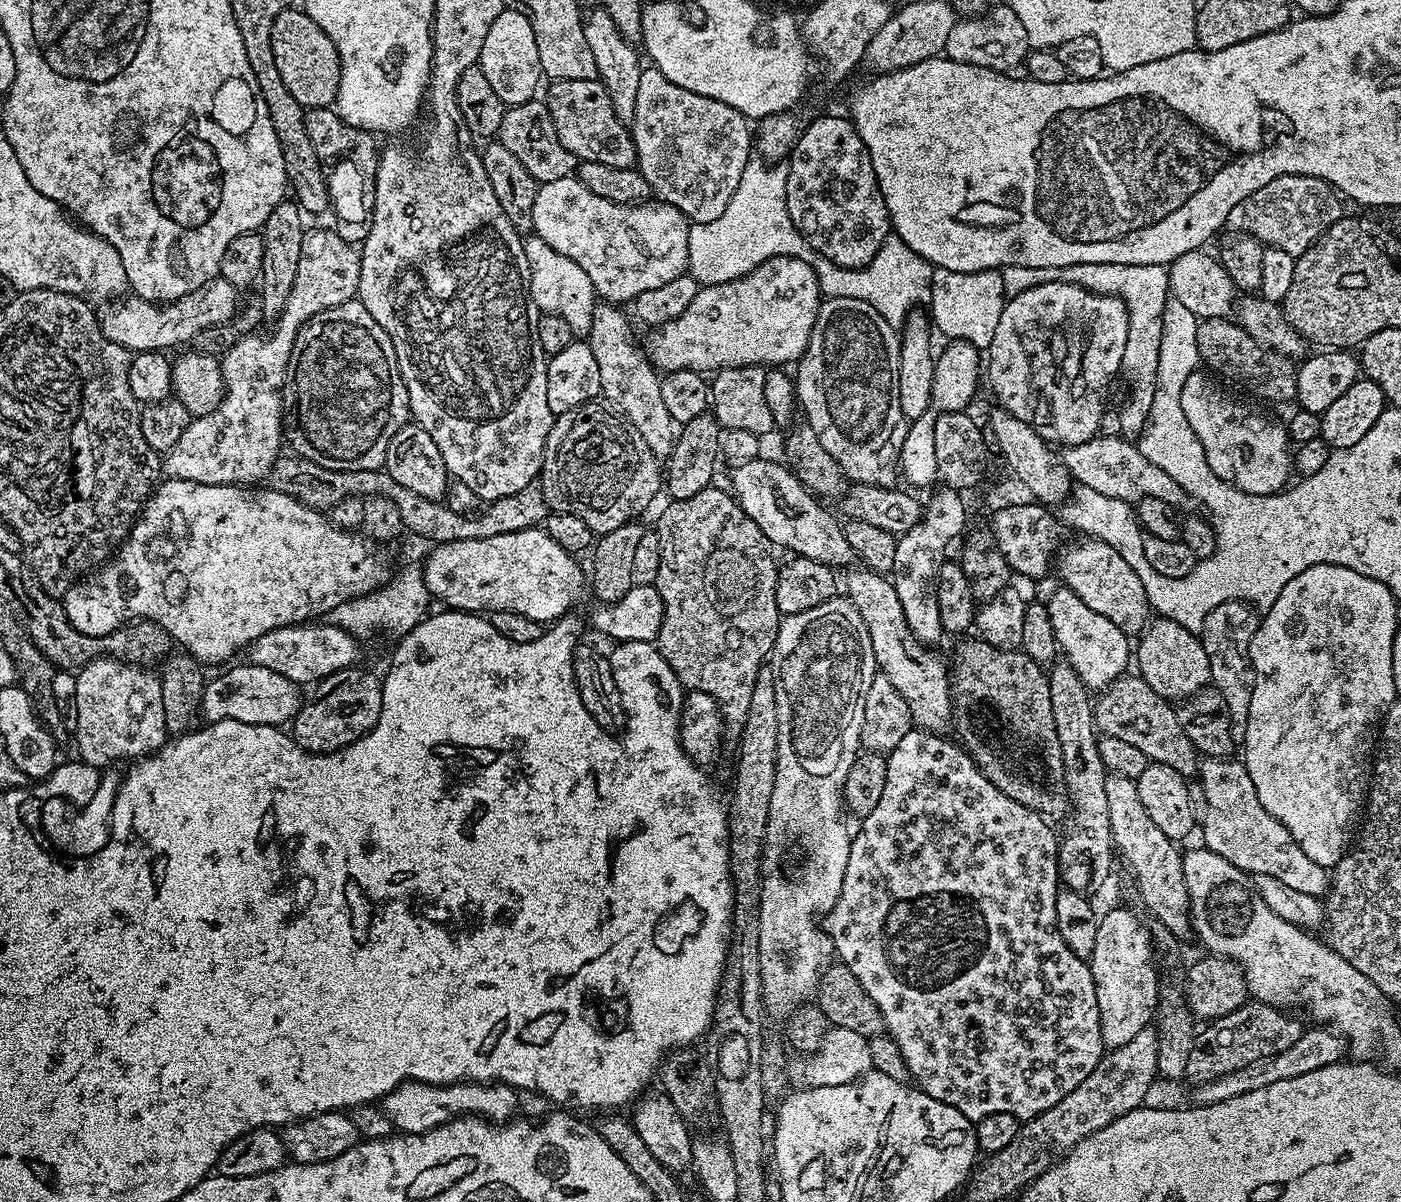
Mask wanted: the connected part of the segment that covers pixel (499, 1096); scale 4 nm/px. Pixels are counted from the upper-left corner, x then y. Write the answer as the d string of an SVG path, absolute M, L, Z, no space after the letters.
M405 1082L385 1096L382 1107L390 1118L393 1129L405 1136L417 1136L447 1124L458 1116L475 1114L481 1118L504 1118L516 1100L517 1089L511 1084L496 1082L489 1086L484 1082L461 1082L459 1084L418 1084Z

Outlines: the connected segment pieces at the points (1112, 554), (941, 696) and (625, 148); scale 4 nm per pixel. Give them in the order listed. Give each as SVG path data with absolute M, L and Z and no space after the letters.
M1080 538L1077 544L1067 548L1068 545L1058 560L1060 576L1064 579L1061 580L1063 587L1078 594L1078 598L1082 598L1090 610L1110 618L1110 622L1114 622L1114 626L1118 626L1118 630L1122 630L1129 638L1139 637L1150 623L1150 609L1146 590L1138 574L1134 574L1134 569L1126 563L1126 558L1122 558L1113 546L1097 538Z
M859 571L847 573L846 596L858 610L870 634L879 675L888 679L890 686L905 699L912 723L917 729L943 733L943 728L950 724L950 668L945 657L943 660L942 657L935 656L932 650L913 636L906 622L906 614L902 614L902 606L891 579L877 572Z
M599 79L583 80L582 82L570 82L569 80L554 80L547 85L548 96L546 95L546 103L550 110L550 118L554 118L554 128L558 130L558 138L562 142L562 146L566 146L566 150L570 150L570 154L574 154L577 161L583 162L589 160L590 162L602 162L602 166L618 166L619 168L636 168L636 147L632 141L632 133L629 125L625 121L620 120L614 112L614 102L610 100L609 94L600 83Z

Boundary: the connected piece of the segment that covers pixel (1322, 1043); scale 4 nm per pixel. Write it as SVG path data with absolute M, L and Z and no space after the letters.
M1312 1026L1309 1032L1308 1029L1301 1031L1298 1042L1294 1042L1294 1046L1290 1046L1285 1052L1256 1060L1253 1064L1247 1064L1242 1070L1226 1074L1221 1080L1199 1085L1195 1089L1196 1096L1200 1099L1197 1101L1204 1106L1217 1104L1226 1098L1246 1094L1250 1090L1262 1090L1262 1086L1274 1086L1274 1082L1282 1082L1286 1078L1298 1078L1302 1074L1310 1074L1322 1066L1337 1063L1341 1059L1340 1048L1342 1052L1342 1040L1339 1035L1333 1034L1327 1027Z

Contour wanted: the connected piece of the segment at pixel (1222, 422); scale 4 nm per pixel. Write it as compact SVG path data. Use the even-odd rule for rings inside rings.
M1206 374L1199 382L1188 384L1182 409L1186 422L1190 422L1190 430L1194 430L1198 442L1202 442L1210 470L1246 494L1274 495L1285 491L1294 476L1294 452L1287 427L1267 420L1260 412L1251 412L1242 401L1235 400L1230 393L1224 392L1222 385L1211 379L1216 381Z

